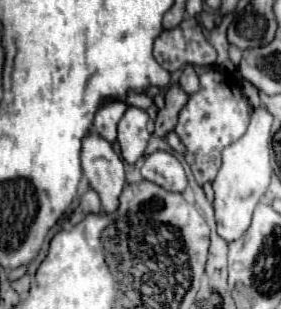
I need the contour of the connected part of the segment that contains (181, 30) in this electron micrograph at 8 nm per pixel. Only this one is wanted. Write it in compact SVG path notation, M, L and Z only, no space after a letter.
M194 18L182 20L174 30L164 30L154 42L154 58L168 72L176 72L186 64L214 64L214 48L206 42L200 24Z

